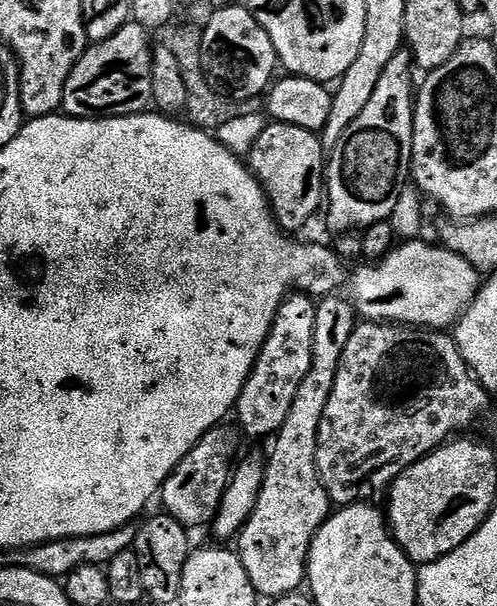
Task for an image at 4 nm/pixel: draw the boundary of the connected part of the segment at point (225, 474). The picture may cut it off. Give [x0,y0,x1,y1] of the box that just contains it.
[158,423,237,527]

